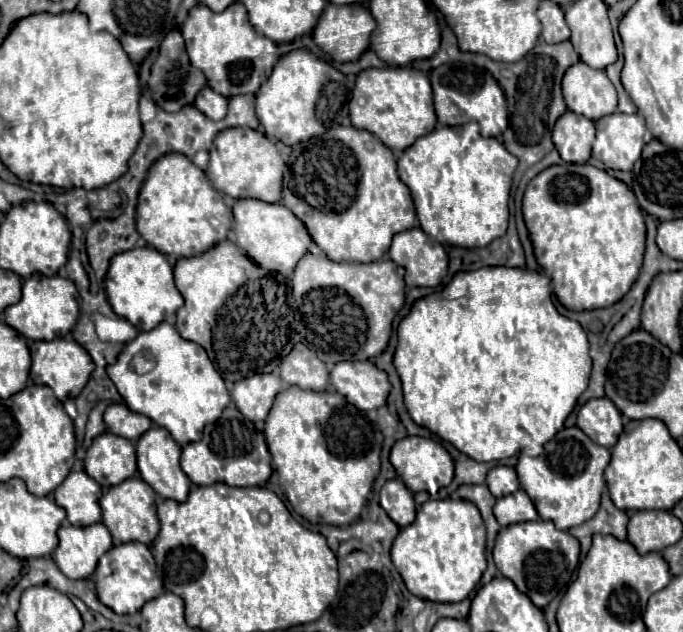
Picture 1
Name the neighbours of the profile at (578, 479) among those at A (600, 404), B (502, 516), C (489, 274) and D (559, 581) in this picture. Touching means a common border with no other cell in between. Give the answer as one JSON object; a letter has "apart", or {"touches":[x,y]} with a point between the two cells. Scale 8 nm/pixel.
{"A":{"touches":[590,438]},"B":{"touches":[531,500]},"C":{"touches":[530,454]},"D":{"touches":[554,524]}}

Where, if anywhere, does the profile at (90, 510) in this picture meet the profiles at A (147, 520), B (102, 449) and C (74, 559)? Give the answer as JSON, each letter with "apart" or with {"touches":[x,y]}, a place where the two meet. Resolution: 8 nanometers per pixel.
{"A":{"touches":[100,506]},"B":{"touches":[93,479]},"C":{"touches":[83,525]}}

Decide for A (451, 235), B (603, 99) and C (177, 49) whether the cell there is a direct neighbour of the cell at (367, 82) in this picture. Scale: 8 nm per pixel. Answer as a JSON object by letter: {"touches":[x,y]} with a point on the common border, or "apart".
{"A":{"touches":[419,137]},"B":"apart","C":"apart"}

